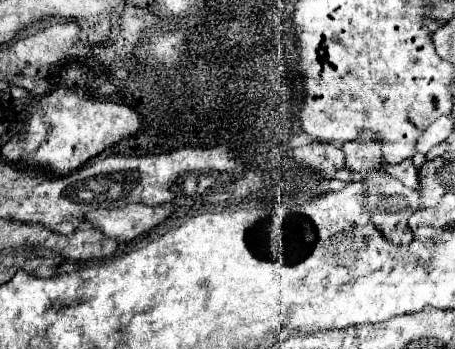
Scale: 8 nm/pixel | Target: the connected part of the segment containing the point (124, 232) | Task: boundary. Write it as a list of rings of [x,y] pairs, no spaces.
[[[129,204],[117,210],[95,210],[87,212],[85,220],[101,230],[105,236],[125,242],[133,240],[135,236],[155,228],[161,224],[167,216],[171,214],[169,204],[159,204],[159,206],[145,206],[145,204]]]

